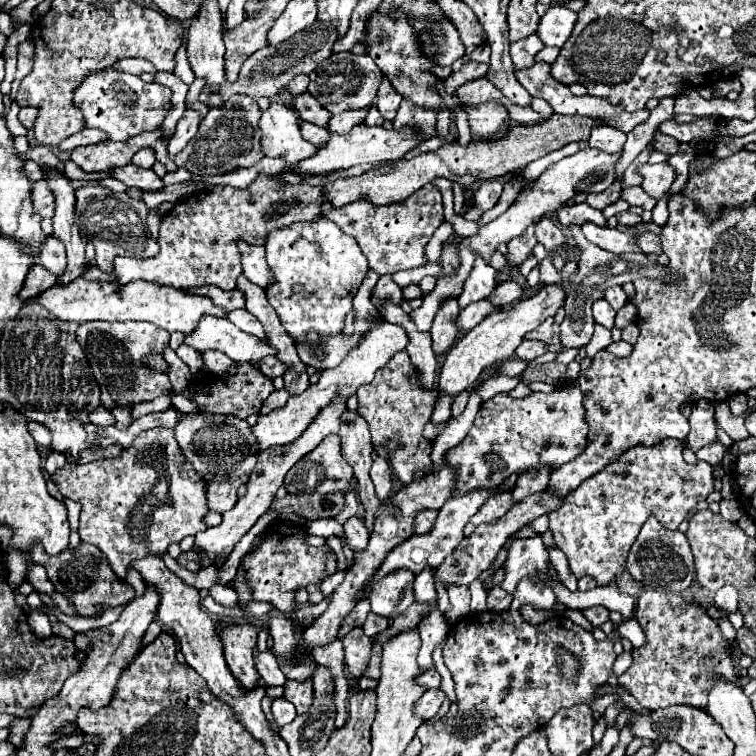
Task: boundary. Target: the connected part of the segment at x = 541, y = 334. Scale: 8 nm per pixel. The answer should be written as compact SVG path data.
M548 318L546 322L542 322L536 330L532 330L532 332L528 332L526 334L526 338L530 338L530 340L540 340L540 342L544 342L544 344L560 344L560 338L558 338L558 332L560 332L560 326L554 322L554 318Z

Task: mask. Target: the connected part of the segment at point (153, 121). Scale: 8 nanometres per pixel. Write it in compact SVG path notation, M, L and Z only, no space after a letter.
M106 68L102 72L90 74L82 86L74 92L74 102L84 114L86 128L98 128L104 130L110 140L128 140L140 132L156 130L170 108L170 96L172 92L156 82L146 84L140 76L118 72L114 68Z

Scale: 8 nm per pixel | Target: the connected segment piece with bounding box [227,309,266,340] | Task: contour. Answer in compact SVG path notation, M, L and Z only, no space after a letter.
M236 309L228 313L227 318L242 331L266 340L266 333L258 319L246 309Z

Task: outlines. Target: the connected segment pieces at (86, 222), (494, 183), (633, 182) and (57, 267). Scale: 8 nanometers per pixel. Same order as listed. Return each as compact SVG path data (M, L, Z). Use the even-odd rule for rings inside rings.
M84 186L76 190L76 208L80 226L84 226L84 238L96 246L96 266L104 272L114 272L112 264L116 256L154 258L160 252L146 226L148 208L142 200L130 198L126 192L116 194L102 186Z
M486 180L486 182L482 182L480 188L474 192L476 206L480 210L484 210L484 212L490 210L492 206L496 206L496 202L498 202L498 198L502 194L502 188L504 188L504 184L500 180Z
M650 142L650 144L646 146L646 150L626 168L626 172L624 172L624 176L622 176L622 188L640 186L640 184L642 184L642 176L638 176L638 168L648 162L648 156L650 156L652 150L654 150L654 142Z
M48 236L38 260L46 270L58 274L59 277L66 268L66 248L64 248L64 244L58 238Z

